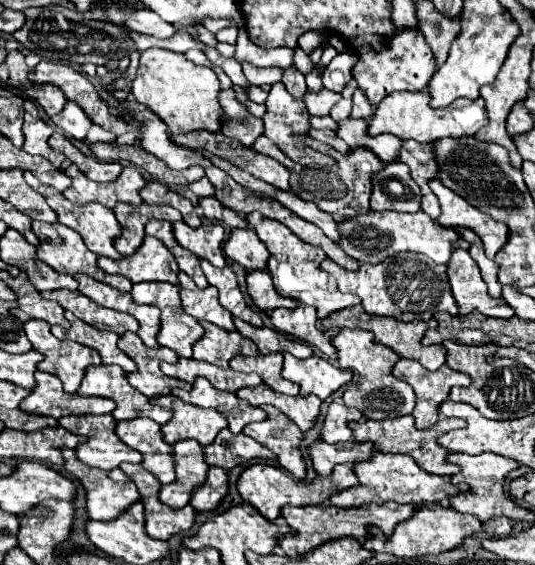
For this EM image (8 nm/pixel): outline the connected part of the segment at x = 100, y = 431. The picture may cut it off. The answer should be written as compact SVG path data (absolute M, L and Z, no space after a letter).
M112 414L104 416L64 416L58 420L62 428L88 436L88 442L76 448L78 458L100 470L114 470L122 462L142 462L142 454L120 442L116 436L116 420Z

